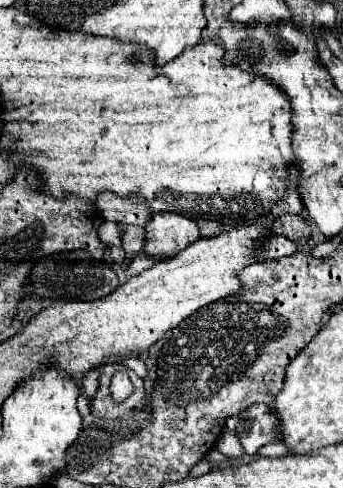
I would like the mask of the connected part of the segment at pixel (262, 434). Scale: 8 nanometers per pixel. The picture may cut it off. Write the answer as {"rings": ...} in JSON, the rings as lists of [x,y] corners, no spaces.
{"rings":[[[252,404],[246,412],[230,416],[226,420],[226,432],[238,436],[244,454],[248,456],[254,456],[264,444],[282,440],[280,420],[266,404]]]}

